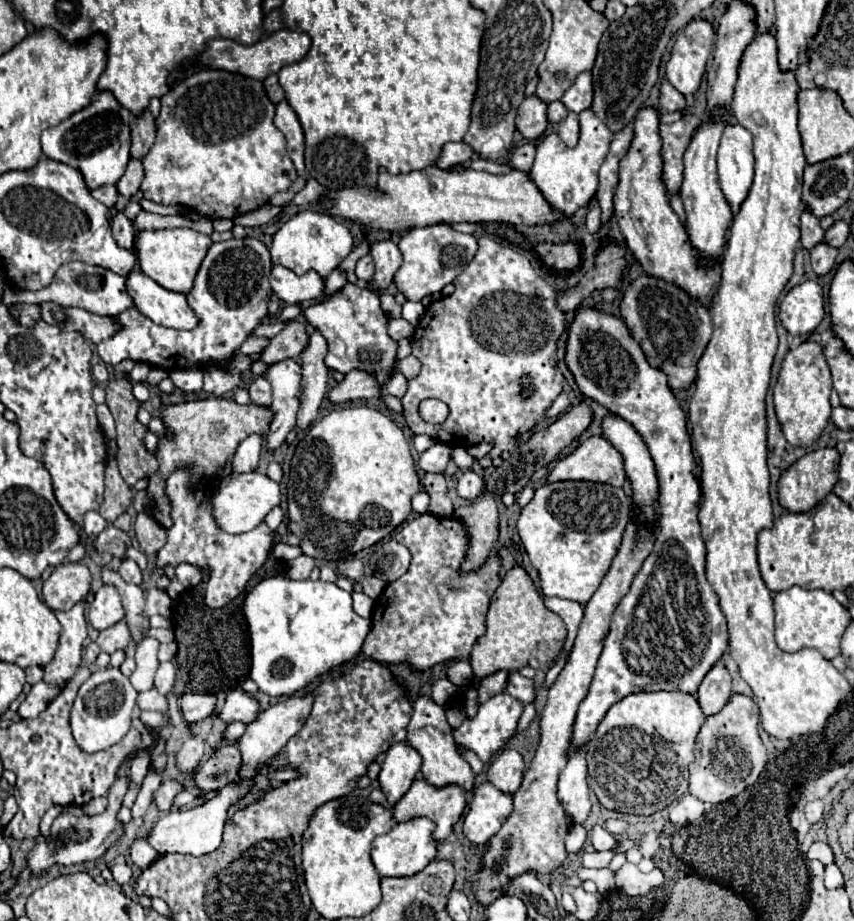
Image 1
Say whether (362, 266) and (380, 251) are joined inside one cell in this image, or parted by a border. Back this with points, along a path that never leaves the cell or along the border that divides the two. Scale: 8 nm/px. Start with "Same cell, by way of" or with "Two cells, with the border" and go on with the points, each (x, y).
Two cells, with the border (368, 282), (372, 279), (372, 276), (374, 275), (374, 261), (372, 260), (372, 257), (369, 254)

